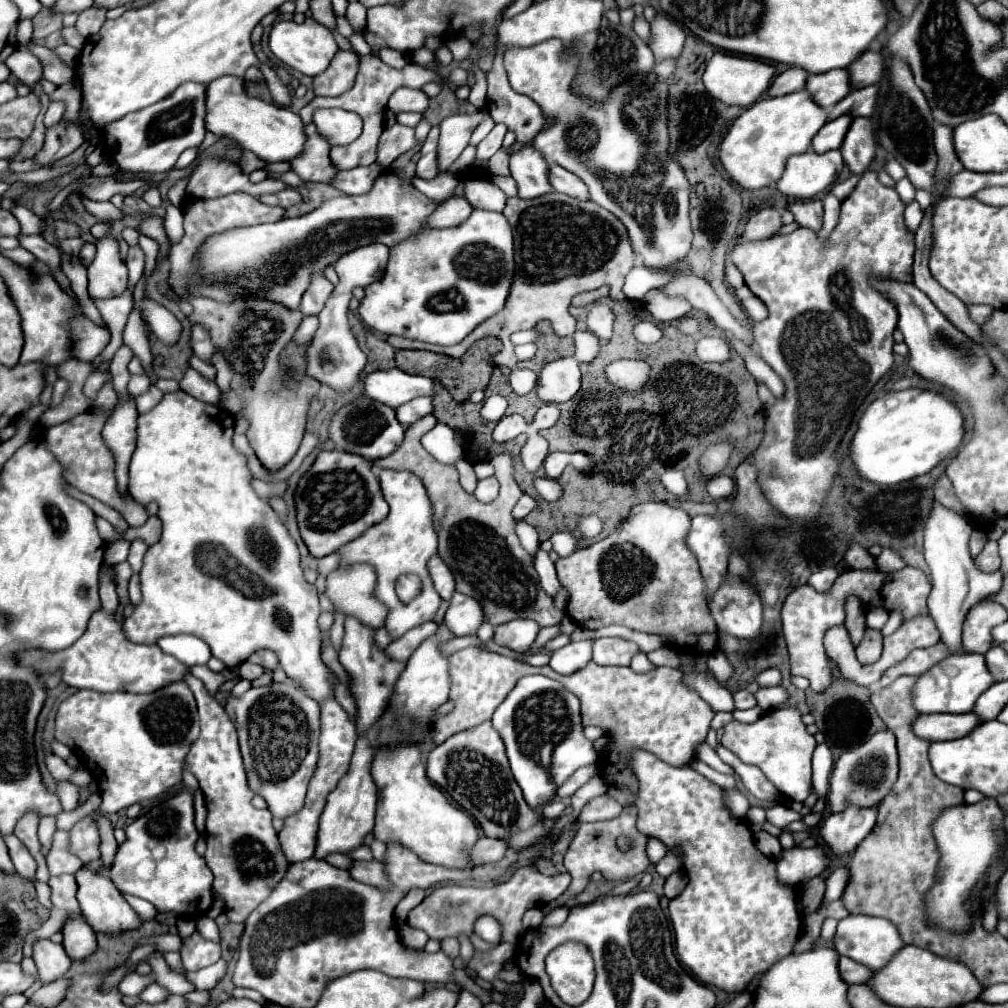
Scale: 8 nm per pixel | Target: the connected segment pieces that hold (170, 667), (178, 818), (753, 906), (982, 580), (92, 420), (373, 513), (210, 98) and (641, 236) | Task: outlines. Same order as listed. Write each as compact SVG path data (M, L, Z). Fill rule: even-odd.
M98 611L92 615L86 633L68 649L58 651L58 653L42 653L42 651L26 651L20 661L24 665L32 665L38 669L40 675L50 675L54 673L58 667L64 667L62 673L62 681L70 687L76 689L92 689L92 691L100 691L100 693L154 693L156 689L162 689L164 685L170 685L172 681L184 681L184 677L190 673L190 667L180 663L178 659L174 659L172 655L162 653L162 649L158 645L136 645L130 643L124 633L122 633L122 625L116 623L114 615L106 615L104 611Z
M182 791L126 827L126 841L118 847L110 881L120 893L146 899L158 911L172 911L178 917L200 915L212 905L212 895L208 897L208 893L212 893L214 877L206 859L194 851L196 839L192 793Z
M636 751L632 759L632 769L640 783L640 793L636 799L636 827L646 837L660 839L668 851L676 851L688 877L686 889L678 897L670 899L668 907L676 955L699 982L724 989L726 993L742 993L758 973L764 973L768 965L794 951L802 931L802 915L796 907L796 887L778 879L776 861L766 857L754 845L750 825L732 815L732 811L726 807L724 791L718 785L706 777L700 777L700 773L696 773L692 767L670 767L646 751Z
M938 501L932 503L932 513L928 513L928 521L924 523L924 557L930 567L930 579L932 579L932 593L928 597L928 611L932 613L932 619L936 621L936 627L940 631L940 641L944 641L950 649L962 647L962 621L964 615L976 601L990 597L992 593L1000 591L1000 571L996 573L982 573L974 567L972 555L968 551L968 537L974 531L974 527L960 517L954 509L944 509Z
M82 413L72 417L66 423L54 425L46 429L46 449L60 459L60 465L64 469L64 479L74 485L76 489L80 489L82 493L88 493L92 497L96 497L98 501L102 501L104 505L116 509L130 527L140 527L144 525L144 521L148 521L148 513L146 507L140 505L134 497L130 497L128 493L120 493L118 491L118 483L114 477L114 457L108 451L108 447L102 441L102 425L108 419L110 413Z
M322 451L302 475L294 493L300 535L312 557L320 559L360 537L368 527L388 515L388 503L380 491L372 463L346 451Z
M220 77L206 87L206 129L224 137L234 137L240 147L250 149L268 163L292 161L304 151L306 131L304 123L296 113L274 103L250 99L246 95L245 80L242 77Z
M558 39L544 41L540 45L528 47L528 49L506 49L504 51L504 67L508 71L508 79L514 91L524 93L532 97L544 113L556 115L558 123L552 129L542 131L534 139L536 151L542 153L542 157L550 163L558 163L564 169L576 173L590 189L592 201L596 201L600 207L608 209L612 215L616 215L624 227L628 229L632 249L636 249L636 255L642 259L642 263L650 269L676 269L678 263L688 255L690 243L692 243L692 229L688 223L688 193L690 185L682 173L682 167L668 157L668 129L666 129L666 97L668 97L668 85L664 81L652 81L656 79L654 73L648 75L636 75L630 81L622 83L610 93L610 101L600 107L592 105L586 99L574 97L570 93L570 81L576 73L578 61L572 59L568 63L560 61L562 43ZM666 195L674 195L672 199L664 199Z

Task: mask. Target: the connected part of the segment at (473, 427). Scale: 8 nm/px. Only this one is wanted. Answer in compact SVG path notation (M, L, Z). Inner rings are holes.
M434 381L434 385L436 385L432 395L434 417L452 429L460 429L468 439L472 439L472 441L466 441L468 443L466 451L476 449L476 461L490 461L490 453L518 455L518 439L508 441L504 445L498 445L492 441L492 431L496 423L482 421L480 409L476 403L470 403L470 401L458 403L450 397L450 393L440 383Z

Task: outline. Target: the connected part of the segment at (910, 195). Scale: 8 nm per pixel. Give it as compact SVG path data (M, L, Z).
M908 177L896 181L896 191L898 191L900 199L902 199L906 205L914 199L914 193L916 193L916 189L914 189L914 185L908 181Z

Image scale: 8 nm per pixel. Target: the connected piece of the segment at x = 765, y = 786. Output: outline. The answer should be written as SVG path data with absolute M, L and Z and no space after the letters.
M722 745L716 747L716 753L720 755L720 759L722 759L724 763L728 763L728 765L740 775L744 787L746 787L756 799L766 801L766 803L778 801L778 795L780 795L778 789L766 779L766 775L764 775L756 765L748 765L748 763L744 763L744 761L740 761L732 751L728 751L728 749L722 747Z

